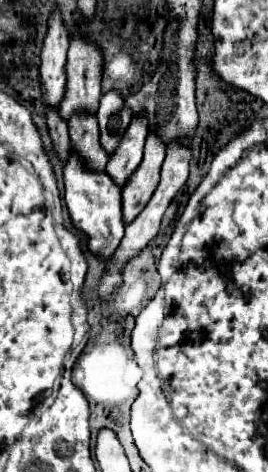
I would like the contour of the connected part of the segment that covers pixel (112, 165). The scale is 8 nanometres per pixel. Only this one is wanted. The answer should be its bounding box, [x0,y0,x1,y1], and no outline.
[107,118,147,188]

